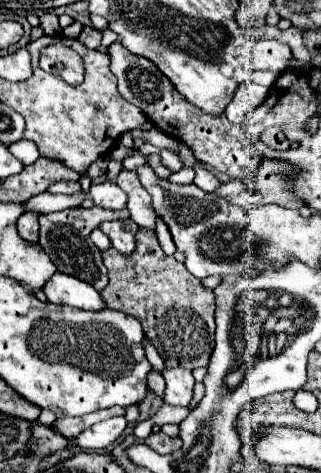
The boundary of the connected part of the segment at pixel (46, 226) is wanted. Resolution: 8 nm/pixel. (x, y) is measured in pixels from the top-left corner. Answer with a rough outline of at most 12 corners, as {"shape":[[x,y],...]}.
{"shape":[[71,207],[39,215],[39,245],[57,271],[107,285],[89,235],[129,211]]}

